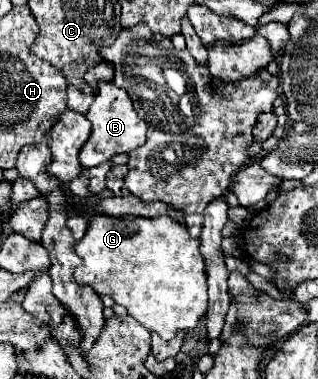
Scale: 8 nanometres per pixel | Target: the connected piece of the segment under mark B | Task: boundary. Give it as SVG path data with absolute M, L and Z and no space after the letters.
M101 81L99 83L99 93L95 95L95 101L93 101L91 109L87 111L87 117L89 117L89 113L91 113L93 131L91 131L91 137L87 139L87 143L79 151L79 163L85 169L91 169L99 163L105 163L117 153L129 153L131 149L145 143L147 123L135 113L131 97L127 95L127 91L115 87L111 81Z

